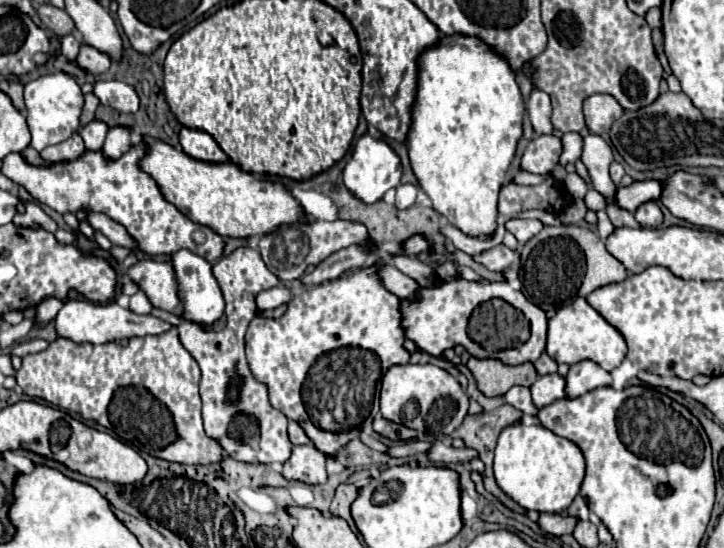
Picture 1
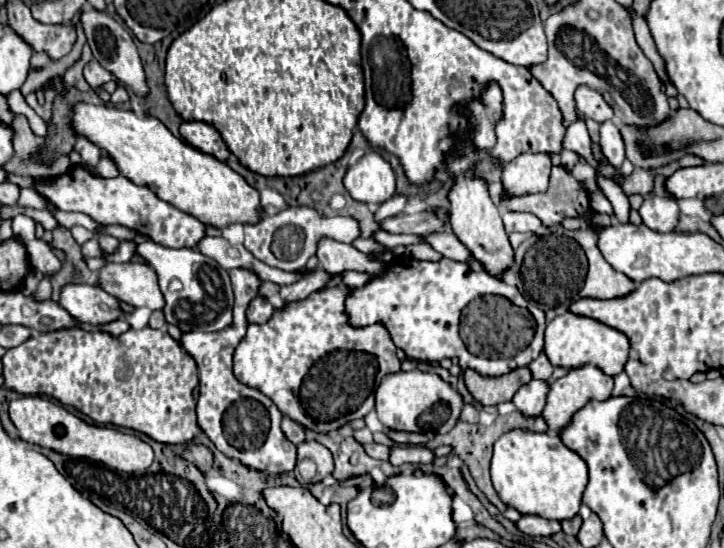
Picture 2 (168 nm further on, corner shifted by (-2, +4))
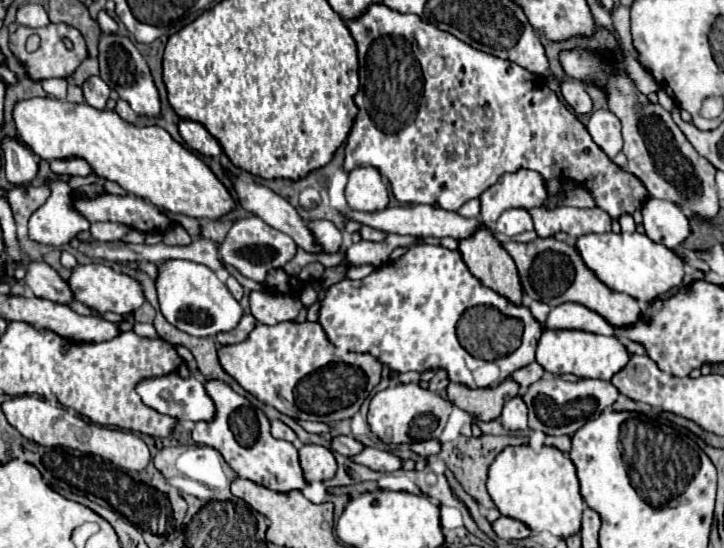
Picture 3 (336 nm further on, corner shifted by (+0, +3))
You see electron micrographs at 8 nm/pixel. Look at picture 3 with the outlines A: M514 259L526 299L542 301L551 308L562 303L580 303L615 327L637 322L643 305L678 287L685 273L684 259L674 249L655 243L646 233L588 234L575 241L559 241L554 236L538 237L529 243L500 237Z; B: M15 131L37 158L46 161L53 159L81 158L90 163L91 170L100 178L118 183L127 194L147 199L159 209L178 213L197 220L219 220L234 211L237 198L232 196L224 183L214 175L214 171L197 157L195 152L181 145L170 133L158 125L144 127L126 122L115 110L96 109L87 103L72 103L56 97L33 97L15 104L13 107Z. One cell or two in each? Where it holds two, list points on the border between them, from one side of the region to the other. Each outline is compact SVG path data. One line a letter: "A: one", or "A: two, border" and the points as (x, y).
A: two, border (574, 241), (573, 243), (582, 261), (607, 286), (619, 292), (631, 294), (642, 305)
B: one

